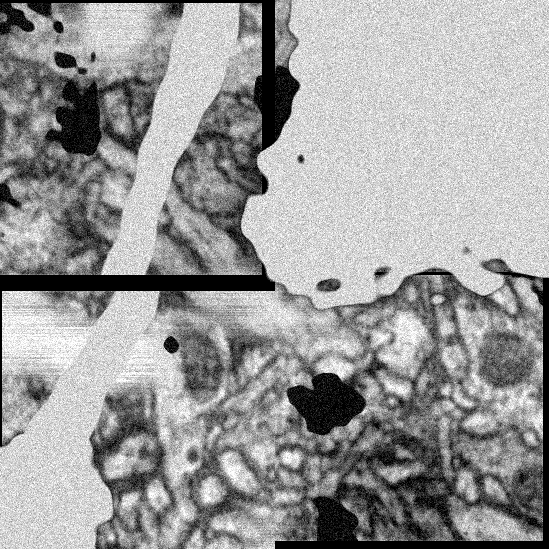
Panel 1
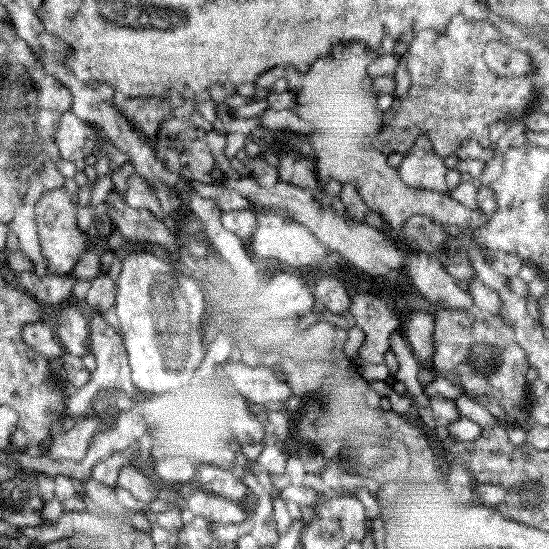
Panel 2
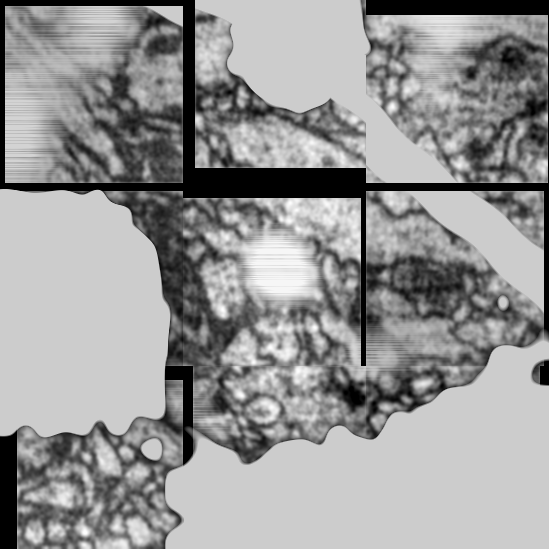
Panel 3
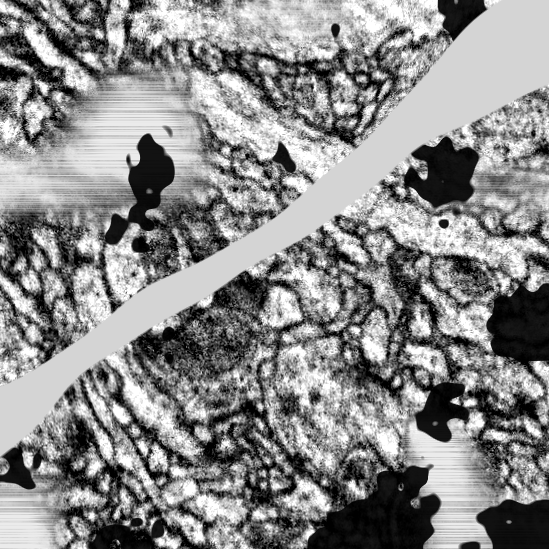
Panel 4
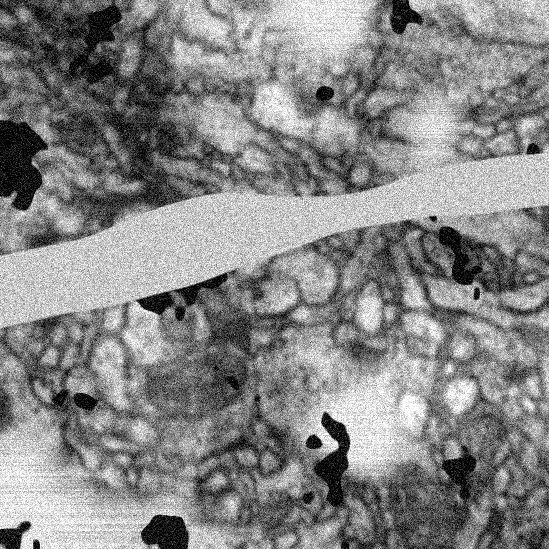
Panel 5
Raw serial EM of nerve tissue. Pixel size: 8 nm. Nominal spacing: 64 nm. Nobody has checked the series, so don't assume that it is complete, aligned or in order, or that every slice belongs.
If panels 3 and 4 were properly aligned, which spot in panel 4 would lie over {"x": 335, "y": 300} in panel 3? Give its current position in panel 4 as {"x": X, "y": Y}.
{"x": 375, "y": 268}

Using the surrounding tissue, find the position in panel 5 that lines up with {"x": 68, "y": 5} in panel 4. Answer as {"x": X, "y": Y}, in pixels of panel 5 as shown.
{"x": 75, "y": 33}

